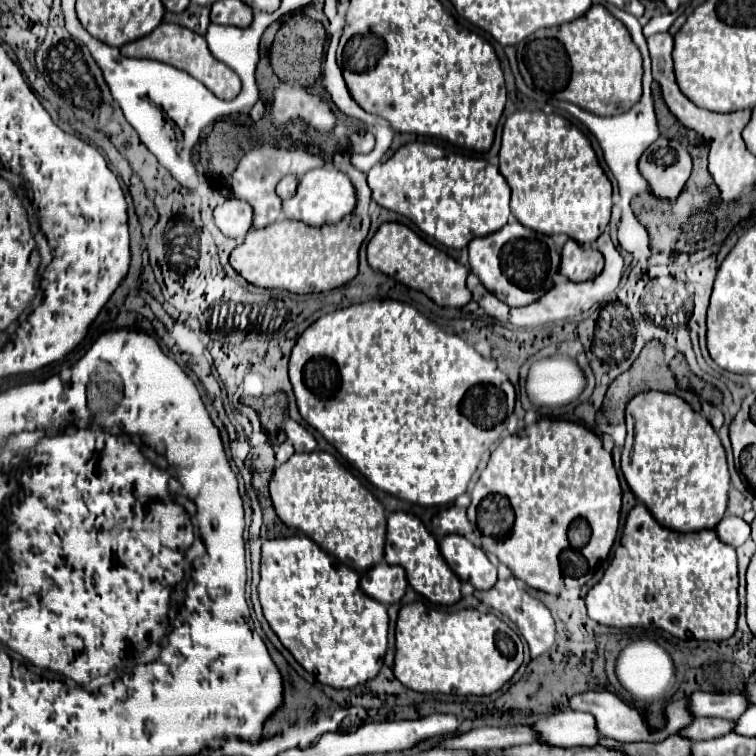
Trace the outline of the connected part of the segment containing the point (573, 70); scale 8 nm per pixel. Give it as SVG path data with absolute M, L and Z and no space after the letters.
M592 5L586 15L572 23L564 23L558 27L546 27L532 33L526 39L524 53L526 67L532 75L532 81L538 89L548 93L552 99L562 99L584 107L596 115L620 115L632 109L642 95L642 55L636 43L632 41L624 23L620 23L604 5Z

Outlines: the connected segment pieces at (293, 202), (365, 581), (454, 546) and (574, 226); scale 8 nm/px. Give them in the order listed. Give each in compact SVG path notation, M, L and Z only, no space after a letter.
M320 167L320 169L308 171L302 177L296 195L292 199L284 201L284 213L288 219L304 221L306 225L328 225L328 223L336 223L342 217L350 215L354 205L356 205L356 191L354 191L348 175L338 169Z
M380 561L376 567L370 567L360 579L360 589L384 605L398 603L406 591L406 585L408 581L404 567L388 565L386 561Z
M446 535L440 541L440 551L446 559L446 563L452 567L452 571L460 577L460 581L472 583L476 589L490 589L496 583L496 567L488 561L486 553L478 547L474 547L464 535Z
M516 111L504 123L499 170L511 188L510 209L528 229L544 235L564 233L578 243L594 243L606 229L612 185L598 165L588 137L562 115Z

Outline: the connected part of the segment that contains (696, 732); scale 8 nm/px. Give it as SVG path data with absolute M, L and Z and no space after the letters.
M698 717L692 727L686 727L680 731L682 735L692 737L692 741L704 741L704 739L716 739L720 735L726 735L734 731L736 723L728 719L718 719L718 717Z

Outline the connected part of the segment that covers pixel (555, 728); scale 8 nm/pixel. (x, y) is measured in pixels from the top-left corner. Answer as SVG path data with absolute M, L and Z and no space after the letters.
M566 709L566 711L560 711L556 715L542 717L532 727L536 731L540 731L544 745L556 745L556 747L586 745L586 747L594 747L600 741L596 719L584 711Z

